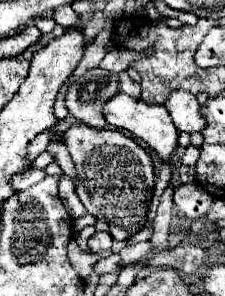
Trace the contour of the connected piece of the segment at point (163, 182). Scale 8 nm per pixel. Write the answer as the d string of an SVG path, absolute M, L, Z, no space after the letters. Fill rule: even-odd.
M168 161L167 163L162 163L159 171L158 181L156 182L153 189L153 195L150 201L147 220L144 227L149 227L153 225L153 221L156 215L157 207L160 202L161 195L169 185L171 175L172 175L172 162Z

